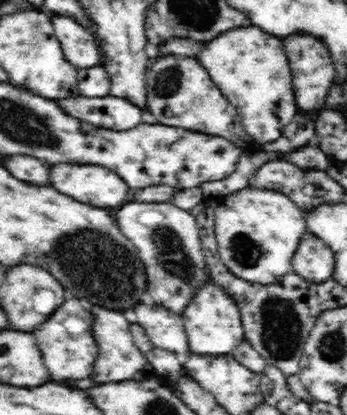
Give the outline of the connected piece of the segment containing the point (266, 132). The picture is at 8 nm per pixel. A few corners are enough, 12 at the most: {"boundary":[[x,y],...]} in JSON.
{"boundary":[[234,27],[198,57],[258,143],[296,119],[281,39]]}

